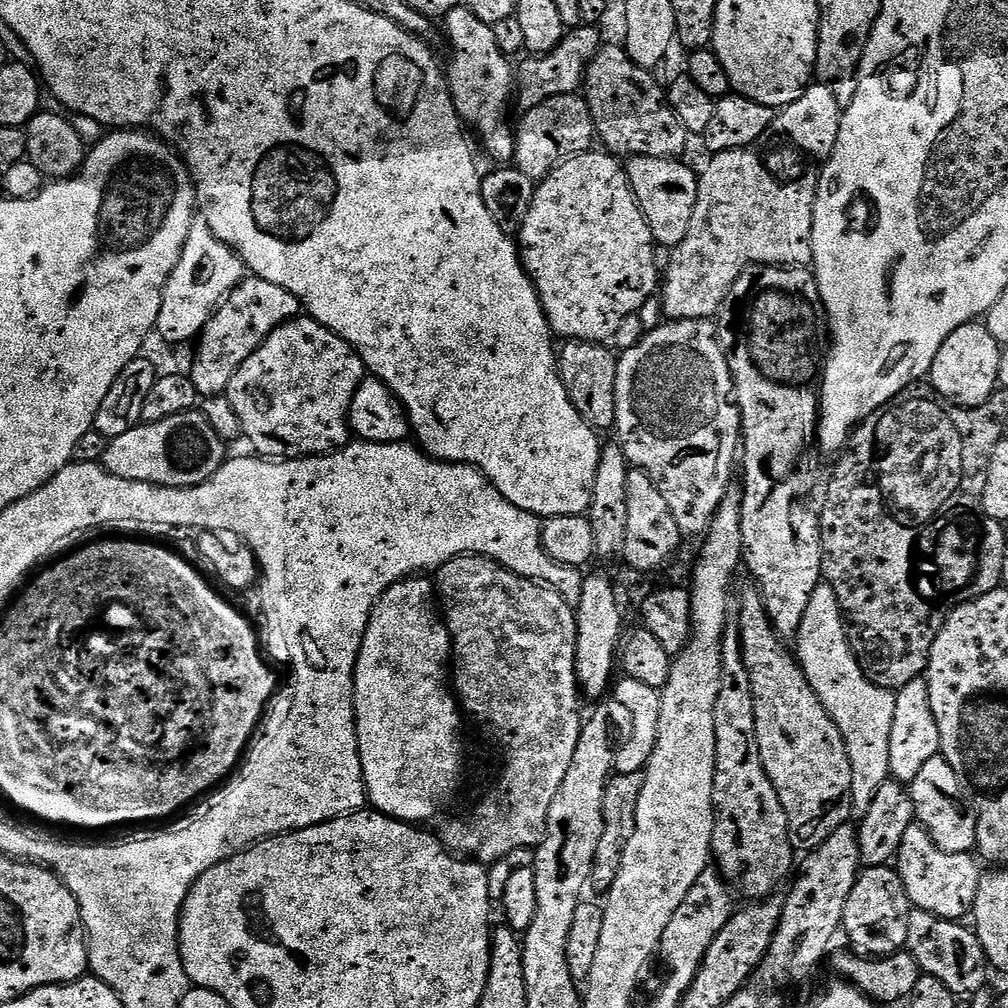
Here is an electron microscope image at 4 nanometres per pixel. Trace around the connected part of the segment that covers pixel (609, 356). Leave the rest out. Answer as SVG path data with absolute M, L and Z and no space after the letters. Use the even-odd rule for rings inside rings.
M569 340L558 352L558 367L561 376L566 378L568 393L582 418L587 424L597 430L611 429L616 422L616 379L618 378L618 356L608 349L609 345L604 342L590 340Z

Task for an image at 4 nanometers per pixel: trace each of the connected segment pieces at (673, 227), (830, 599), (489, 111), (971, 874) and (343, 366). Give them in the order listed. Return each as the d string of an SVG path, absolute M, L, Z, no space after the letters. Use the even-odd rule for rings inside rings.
M633 156L627 161L628 177L640 208L652 231L657 245L674 250L690 234L690 222L698 206L700 177L697 169L683 164L680 158L658 158L657 156Z
M822 582L814 590L814 598L810 598L810 606L806 606L806 614L798 633L799 640L800 649L797 647L794 655L826 710L836 719L838 727L851 737L853 765L883 769L892 718L891 715L884 713L883 716L880 713L882 690L877 684L872 684L860 668L848 642L844 613L840 611L840 603L834 590L826 582ZM848 716L860 717L848 720Z
M466 6L450 10L448 15L443 17L442 24L448 27L448 32L456 43L456 49L452 52L452 61L446 64L446 88L450 96L452 92L452 104L456 107L453 108L455 115L459 116L471 131L473 128L480 135L485 150L496 159L496 162L511 161L516 155L516 134L513 125L504 123L508 120L508 103L511 100L513 103L514 89L518 84L513 61L498 46L492 33L493 25L483 24Z
M913 822L907 828L902 846L896 852L894 867L906 886L908 901L912 903L913 909L928 912L943 920L960 922L965 919L967 912L969 915L976 907L982 868L976 865L975 859L975 855L967 852L946 854L946 850L936 845L934 838L930 838L928 831L919 822Z
M301 314L294 320L286 320L273 330L242 362L238 374L230 382L227 397L240 419L243 435L253 444L255 451L264 458L295 460L302 456L319 456L337 451L349 443L350 423L348 411L358 386L366 379L364 360L359 351L352 348L332 329Z

